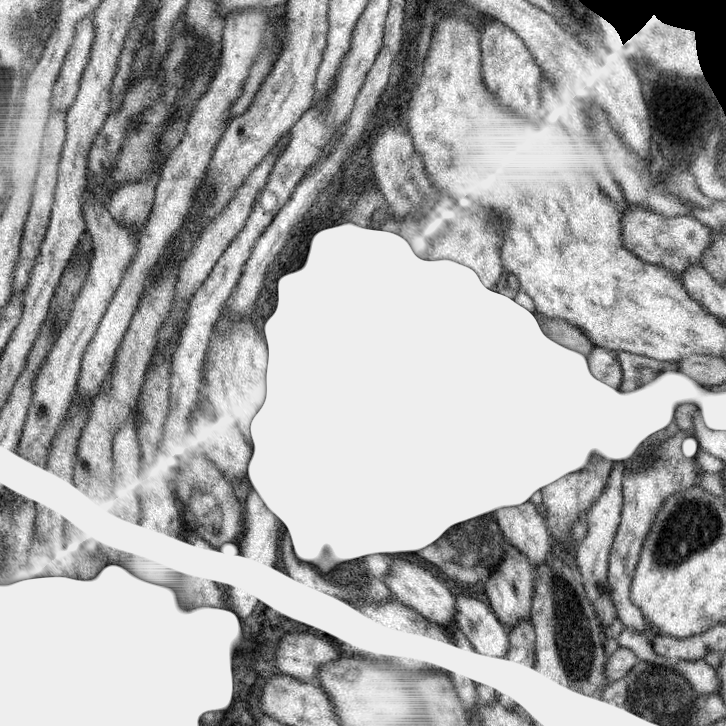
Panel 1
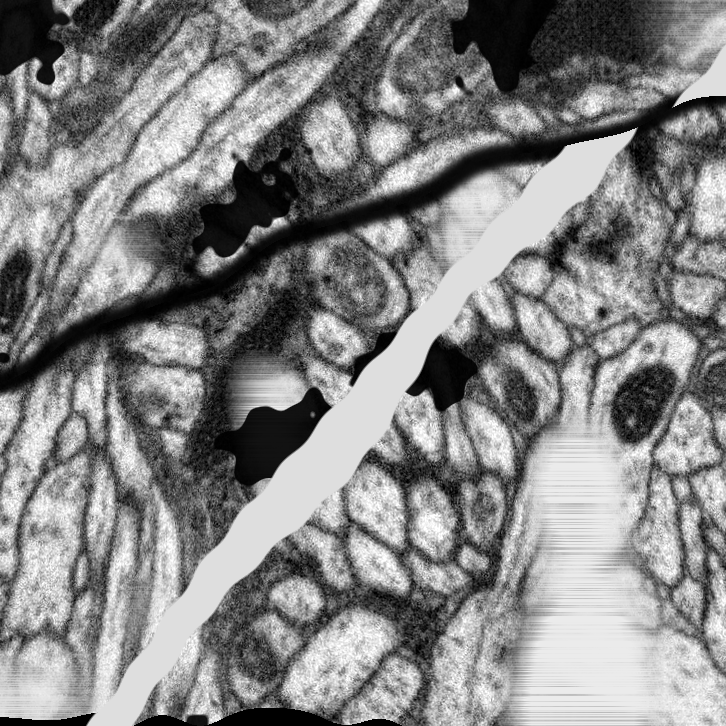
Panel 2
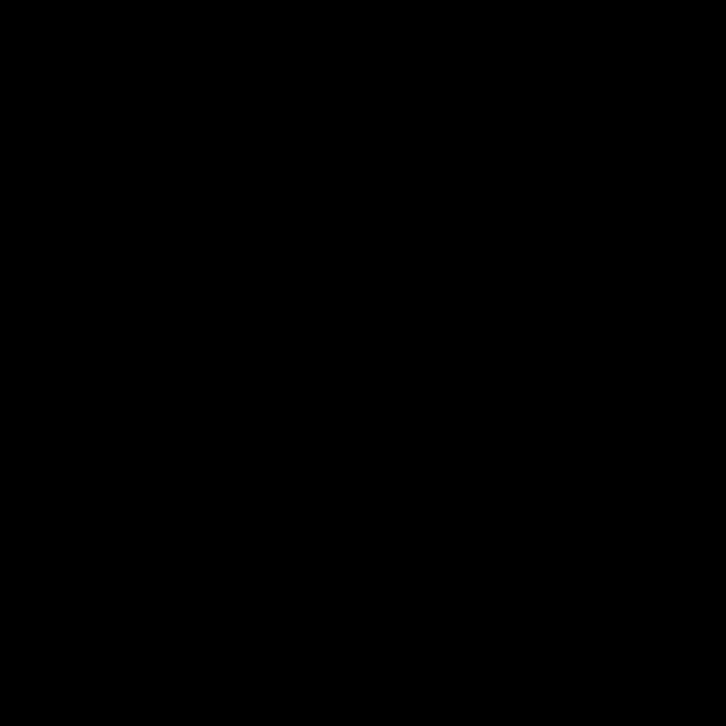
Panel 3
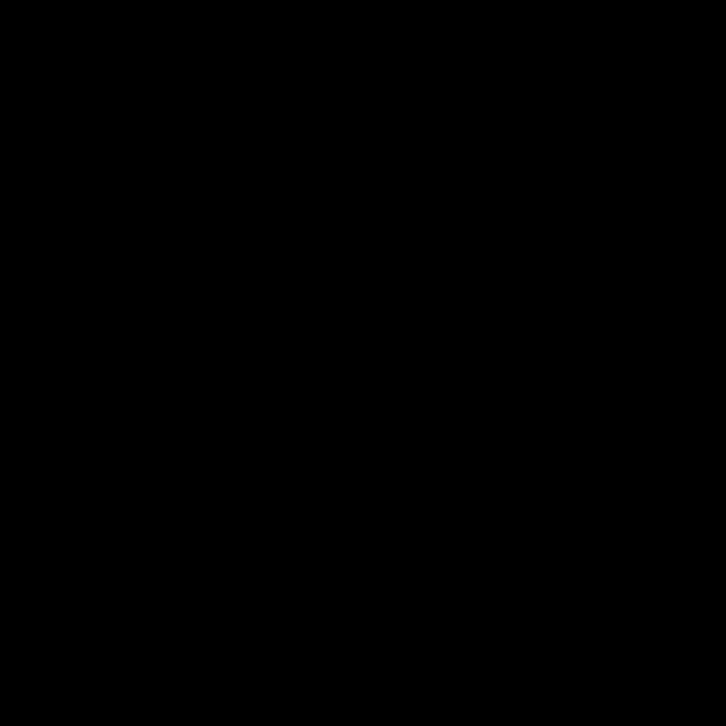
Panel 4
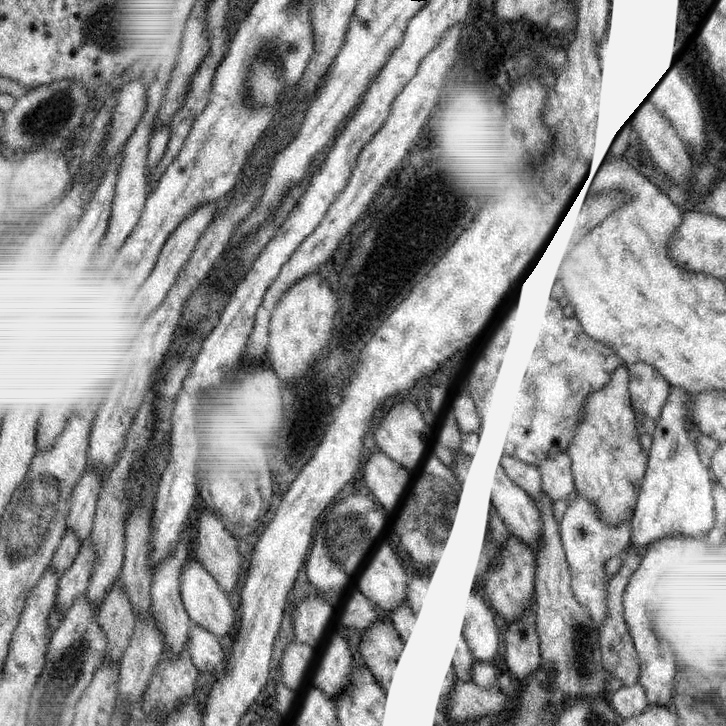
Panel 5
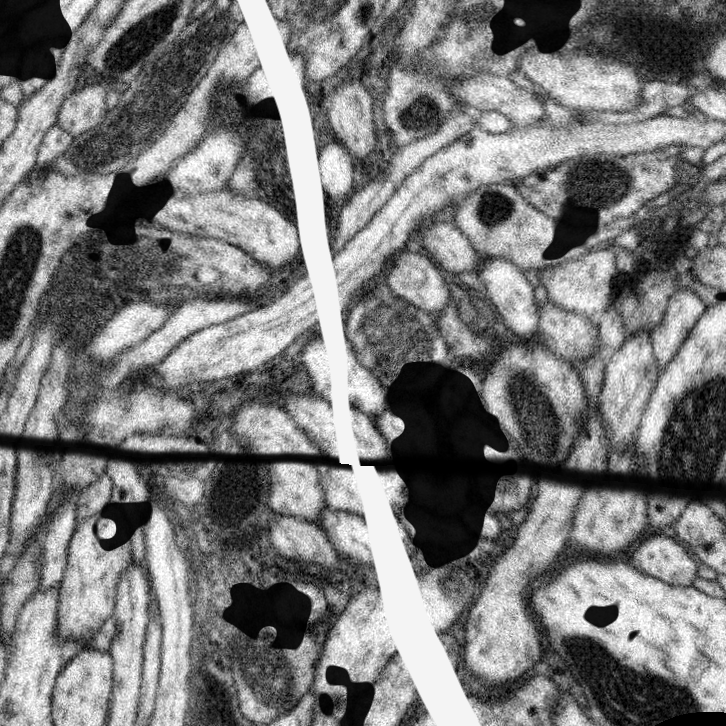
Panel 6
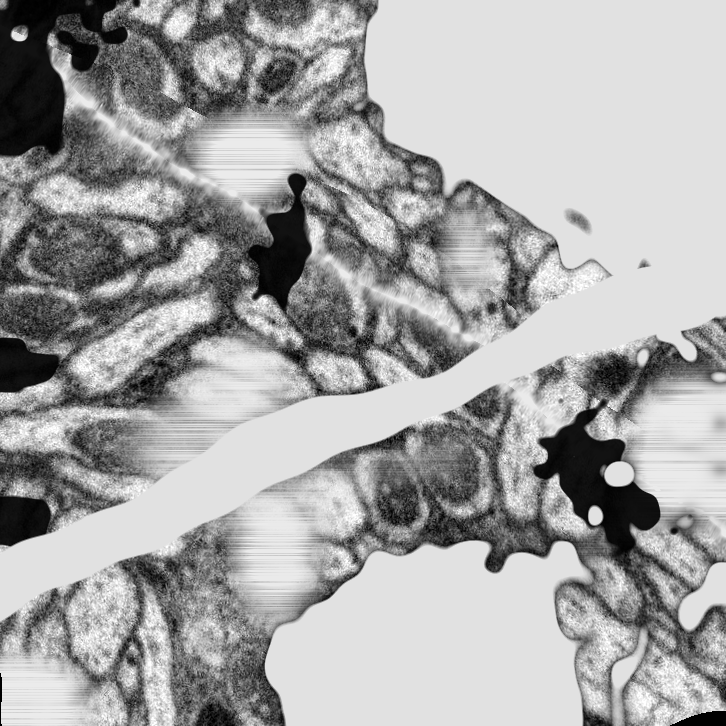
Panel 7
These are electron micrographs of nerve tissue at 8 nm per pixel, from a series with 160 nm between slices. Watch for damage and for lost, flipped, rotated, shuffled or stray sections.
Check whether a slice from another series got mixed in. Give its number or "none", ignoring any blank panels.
none

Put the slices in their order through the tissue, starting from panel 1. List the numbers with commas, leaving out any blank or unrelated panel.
1, 5, 2, 6, 7

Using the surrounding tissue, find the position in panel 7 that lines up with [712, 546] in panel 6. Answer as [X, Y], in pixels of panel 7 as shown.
[665, 582]

